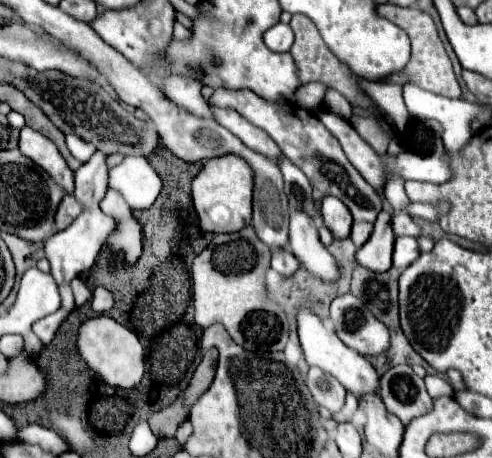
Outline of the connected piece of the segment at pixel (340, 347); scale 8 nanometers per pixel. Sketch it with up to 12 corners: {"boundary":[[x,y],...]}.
{"boundary":[[298,307],[310,367],[356,397],[378,393],[368,359],[346,347],[314,311]]}

